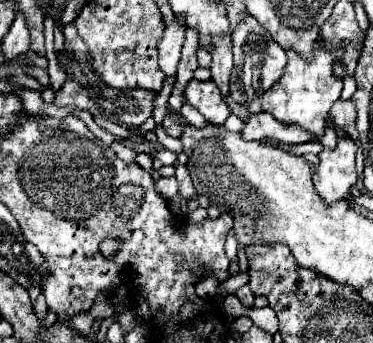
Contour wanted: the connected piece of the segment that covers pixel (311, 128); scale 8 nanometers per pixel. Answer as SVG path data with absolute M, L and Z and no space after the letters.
M318 40L312 62L304 62L298 54L292 54L292 50L286 50L286 54L288 54L288 66L284 68L282 78L270 90L264 92L262 110L272 114L278 122L286 126L300 126L302 130L314 134L314 138L320 140L326 128L328 110L340 98L342 92L342 82L332 74L332 64L340 58L342 50L326 52Z

